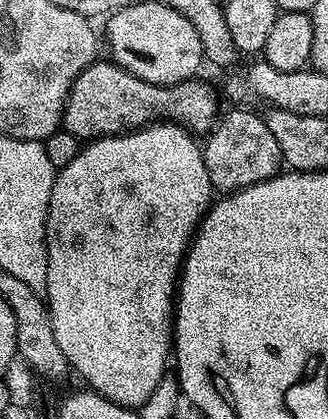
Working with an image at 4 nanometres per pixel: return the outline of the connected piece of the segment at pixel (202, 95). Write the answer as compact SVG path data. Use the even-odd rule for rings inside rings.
M100 58L86 66L86 70L82 70L72 83L68 100L64 103L62 128L82 142L91 142L102 136L135 132L137 128L147 128L159 120L178 124L193 134L207 134L212 131L217 119L216 92L210 85L203 84L200 78L167 86L151 84Z

